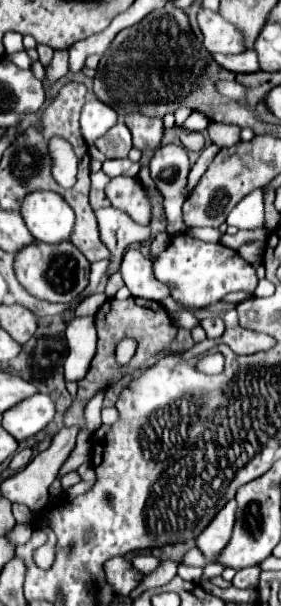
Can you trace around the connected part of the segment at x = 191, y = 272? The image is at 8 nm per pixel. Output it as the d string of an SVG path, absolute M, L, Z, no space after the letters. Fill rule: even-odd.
M185 233L175 237L173 243L155 259L153 269L155 277L161 283L169 285L171 297L185 309L209 307L231 291L245 291L253 295L259 281L253 265L243 261L237 251L221 243L205 243L199 239L191 239Z

